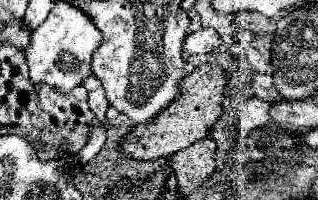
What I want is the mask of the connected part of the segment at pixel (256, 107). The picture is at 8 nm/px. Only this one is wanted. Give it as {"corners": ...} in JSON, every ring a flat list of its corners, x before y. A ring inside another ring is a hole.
{"corners":[[250,98,238,114,238,122,236,122,236,130,240,138,246,138,254,128,262,128,270,122,268,118,268,110,270,110,270,102,260,100,260,98]]}

